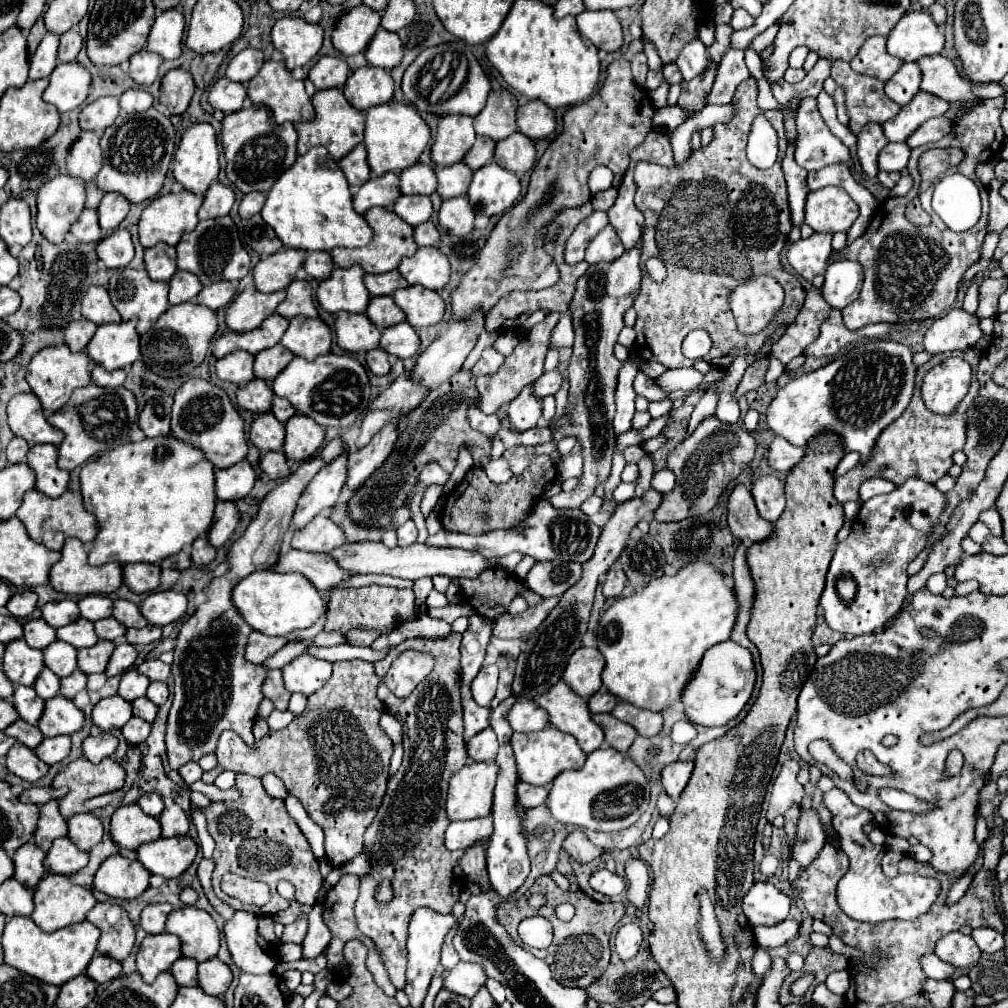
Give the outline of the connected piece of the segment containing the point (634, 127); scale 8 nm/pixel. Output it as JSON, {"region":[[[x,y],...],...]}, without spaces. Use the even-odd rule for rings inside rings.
{"region":[[[620,59],[608,65],[602,87],[588,101],[570,107],[564,113],[562,133],[550,143],[546,153],[536,163],[524,199],[500,217],[484,249],[480,251],[478,263],[460,279],[460,285],[450,293],[454,321],[464,321],[474,311],[488,313],[502,295],[514,289],[538,291],[552,287],[558,281],[556,263],[552,261],[552,257],[548,257],[548,253],[544,253],[544,247],[540,245],[540,233],[544,231],[544,225],[552,221],[556,209],[590,201],[588,175],[594,167],[606,165],[616,175],[626,173],[630,165],[630,151],[644,141],[644,137],[652,129],[654,115],[648,99],[642,99],[638,103],[634,97],[648,95],[634,83],[630,61]],[[514,243],[522,243],[524,253],[516,263],[508,267],[506,251]]]}

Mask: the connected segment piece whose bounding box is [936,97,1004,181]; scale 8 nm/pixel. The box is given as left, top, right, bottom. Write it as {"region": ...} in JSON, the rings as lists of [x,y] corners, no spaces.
{"region":[[[996,97],[996,99],[986,99],[982,105],[974,107],[970,113],[966,113],[954,127],[952,131],[942,139],[938,141],[936,145],[938,147],[958,147],[964,151],[964,161],[953,168],[954,172],[964,173],[966,177],[970,177],[972,181],[978,180],[974,169],[980,161],[990,161],[994,159],[996,155],[996,149],[1002,147],[1002,141],[1004,141],[1004,131],[1002,131],[1002,125],[1000,125],[1000,113],[1004,109],[1004,97]]]}

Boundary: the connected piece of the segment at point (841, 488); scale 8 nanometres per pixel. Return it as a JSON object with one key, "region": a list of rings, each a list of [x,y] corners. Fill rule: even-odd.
{"region":[[[970,347],[970,349],[964,349],[964,351],[952,351],[948,353],[950,357],[962,357],[964,361],[970,363],[972,367],[972,383],[970,383],[970,391],[966,393],[966,397],[958,403],[956,407],[956,413],[950,415],[950,417],[940,417],[940,415],[934,415],[934,413],[928,413],[922,397],[920,397],[920,385],[922,385],[922,379],[924,375],[934,367],[942,359],[942,354],[933,356],[926,365],[922,365],[918,371],[916,371],[916,385],[914,385],[914,395],[912,395],[912,401],[908,405],[908,409],[896,419],[892,421],[892,425],[888,425],[880,437],[876,439],[876,445],[874,445],[874,451],[872,451],[872,457],[864,463],[858,463],[854,469],[850,469],[848,473],[836,477],[836,483],[834,483],[834,495],[840,503],[846,503],[846,501],[856,501],[858,499],[858,487],[862,481],[866,481],[868,477],[878,477],[880,473],[890,473],[892,481],[902,485],[906,479],[910,477],[918,477],[918,479],[924,479],[928,483],[936,483],[940,477],[944,477],[952,465],[952,453],[962,449],[964,447],[964,441],[966,441],[966,427],[964,427],[964,411],[968,409],[968,405],[972,405],[972,401],[976,399],[976,393],[978,393],[978,381],[974,377],[974,371],[976,371],[976,365],[980,361],[980,353]]]}

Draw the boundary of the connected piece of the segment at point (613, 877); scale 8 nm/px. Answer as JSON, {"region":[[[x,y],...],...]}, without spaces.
{"region":[[[606,869],[592,873],[590,885],[592,885],[592,889],[596,889],[608,897],[616,897],[616,895],[622,895],[626,891],[626,879],[620,877],[618,873],[610,873]]]}

